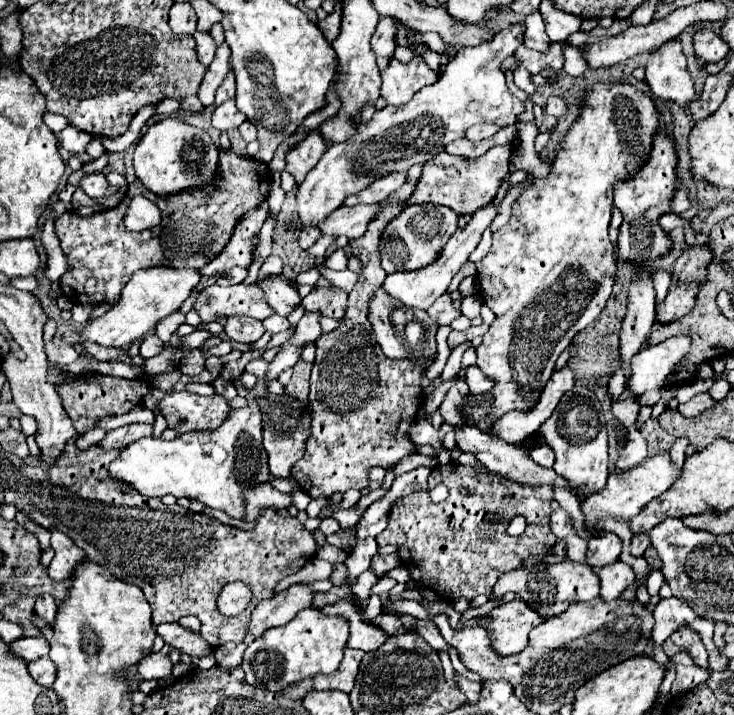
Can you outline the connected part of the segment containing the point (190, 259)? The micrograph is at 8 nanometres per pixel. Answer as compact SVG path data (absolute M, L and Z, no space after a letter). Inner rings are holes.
M234 152L220 154L220 178L226 186L218 192L206 188L192 194L178 194L168 200L160 198L158 208L162 212L162 222L142 232L128 232L124 228L124 212L130 204L128 196L124 196L116 208L92 216L80 216L76 212L58 216L54 220L56 236L68 262L68 270L60 278L62 296L82 306L118 302L122 288L136 270L152 266L204 268L222 252L242 214L268 198L272 180L266 164L252 158L238 158Z

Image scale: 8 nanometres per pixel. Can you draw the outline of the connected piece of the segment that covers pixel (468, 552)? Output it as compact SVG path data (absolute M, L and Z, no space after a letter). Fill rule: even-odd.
M456 462L432 468L428 486L440 482L450 488L450 496L444 502L432 504L426 492L404 496L390 508L386 530L376 536L378 546L394 544L402 564L410 570L412 580L438 592L440 598L474 600L478 594L490 596L496 580L504 572L520 568L530 556L548 556L550 548L556 544L556 536L550 530L552 488L548 484L518 484L494 474L478 480L472 466L460 466ZM462 486L470 488L468 496L460 494ZM516 514L528 520L526 532L520 538L506 534L506 528Z

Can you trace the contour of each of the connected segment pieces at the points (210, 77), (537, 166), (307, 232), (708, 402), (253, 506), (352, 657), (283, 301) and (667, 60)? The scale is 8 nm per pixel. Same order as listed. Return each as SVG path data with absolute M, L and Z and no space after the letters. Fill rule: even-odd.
M222 42L218 46L218 50L216 50L216 56L214 56L212 64L208 66L208 70L204 74L204 80L202 80L200 88L198 88L198 98L200 98L200 102L204 106L212 106L214 104L214 92L222 84L224 76L230 70L230 60L228 58L230 58L230 48L228 48L226 42Z
M534 120L516 124L520 134L514 144L514 156L510 158L510 172L524 170L534 178L546 178L550 172L550 166L544 164L535 152L535 140L538 136L538 126Z
M308 226L308 228L304 228L300 234L298 234L298 244L300 244L300 248L310 248L316 240L318 240L318 236L320 236L320 230L318 228L314 228L314 226Z
M704 392L704 394L696 394L690 402L679 405L677 409L682 416L694 417L698 416L698 414L702 414L704 410L712 408L714 404L716 404L716 402L714 402L714 400Z
M270 482L256 484L246 490L246 516L244 522L252 522L258 518L262 508L288 508L292 504L290 494L278 492Z
M346 648L344 660L342 660L342 664L340 664L340 668L336 672L314 676L314 690L342 690L342 692L350 692L354 688L354 678L358 674L358 666L360 666L362 656L364 656L362 650Z
M270 276L268 280L258 282L258 286L266 292L268 304L280 316L288 316L302 302L302 298L296 292L296 288L292 288L284 276Z
M668 40L662 48L650 54L646 64L646 82L658 98L678 102L680 106L688 106L698 96L686 70L686 56L680 40Z

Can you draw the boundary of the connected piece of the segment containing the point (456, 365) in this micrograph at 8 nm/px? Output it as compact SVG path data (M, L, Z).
M465 342L461 346L457 346L450 354L447 363L442 372L442 379L446 381L454 377L462 368L461 360L464 352L471 347L470 342Z

